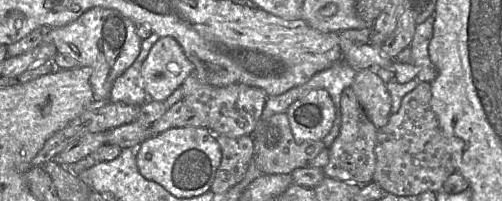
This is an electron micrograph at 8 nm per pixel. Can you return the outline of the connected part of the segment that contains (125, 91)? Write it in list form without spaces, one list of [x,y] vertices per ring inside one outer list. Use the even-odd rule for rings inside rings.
[[[152,33],[147,39],[142,40],[141,50],[136,60],[113,82],[110,101],[142,106],[149,100],[141,83],[140,70],[151,47],[159,38],[156,33]]]

